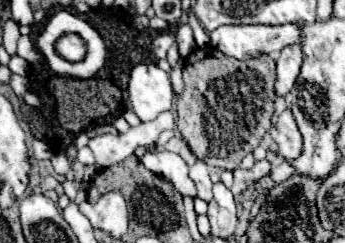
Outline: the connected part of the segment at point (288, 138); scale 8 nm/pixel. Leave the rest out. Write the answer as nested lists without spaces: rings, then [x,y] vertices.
[[[290,108],[284,110],[278,116],[276,130],[274,130],[274,142],[278,144],[278,152],[286,160],[294,160],[302,152],[302,134],[300,134],[300,130],[296,126],[296,120],[294,120]]]

